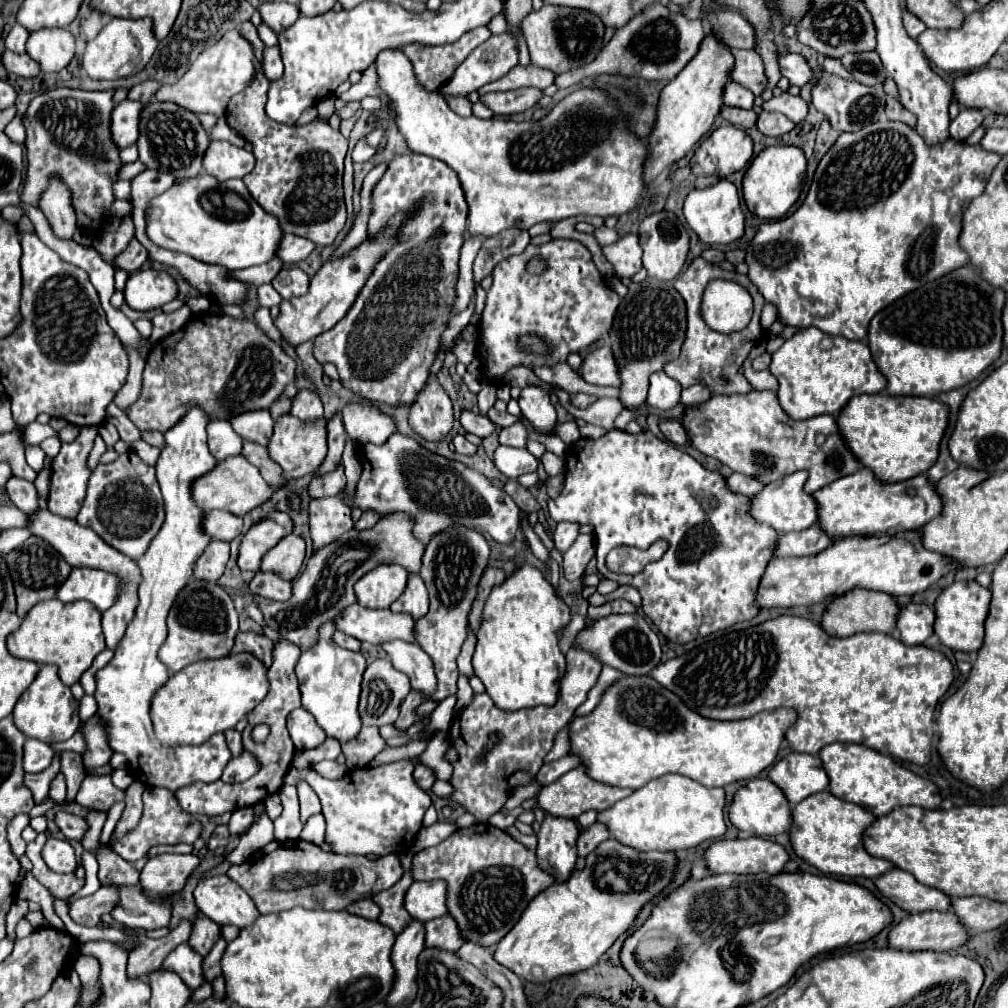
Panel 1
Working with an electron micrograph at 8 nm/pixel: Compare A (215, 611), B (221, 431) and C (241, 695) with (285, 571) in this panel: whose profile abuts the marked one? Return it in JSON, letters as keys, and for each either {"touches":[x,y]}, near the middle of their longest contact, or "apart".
{"A":"apart","B":"apart","C":"apart"}

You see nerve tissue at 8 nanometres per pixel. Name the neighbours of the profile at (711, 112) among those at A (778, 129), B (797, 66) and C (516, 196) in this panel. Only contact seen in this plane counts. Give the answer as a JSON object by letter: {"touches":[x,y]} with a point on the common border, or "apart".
{"A":"apart","B":"apart","C":{"touches":[645,166]}}

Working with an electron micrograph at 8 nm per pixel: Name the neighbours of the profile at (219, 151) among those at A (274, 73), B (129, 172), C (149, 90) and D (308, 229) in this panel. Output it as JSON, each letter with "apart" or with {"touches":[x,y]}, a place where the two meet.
{"A":"apart","B":"apart","C":"apart","D":{"touches":[254,165]}}

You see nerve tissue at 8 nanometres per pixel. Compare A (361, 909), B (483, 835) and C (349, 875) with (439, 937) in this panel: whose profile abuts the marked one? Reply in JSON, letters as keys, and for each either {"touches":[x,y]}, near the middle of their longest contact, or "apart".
{"A":"apart","B":{"touches":[458,926]},"C":"apart"}

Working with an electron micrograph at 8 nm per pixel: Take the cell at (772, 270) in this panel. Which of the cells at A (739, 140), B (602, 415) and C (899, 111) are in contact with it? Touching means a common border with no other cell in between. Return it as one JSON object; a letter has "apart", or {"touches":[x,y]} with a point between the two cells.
{"A":"apart","B":"apart","C":{"touches":[899,121]}}

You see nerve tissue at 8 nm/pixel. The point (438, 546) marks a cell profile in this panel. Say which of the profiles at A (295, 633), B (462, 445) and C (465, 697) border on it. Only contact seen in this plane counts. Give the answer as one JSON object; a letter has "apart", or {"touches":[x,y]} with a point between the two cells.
{"A":{"touches":[421,558]},"B":"apart","C":{"touches":[456,684]}}

